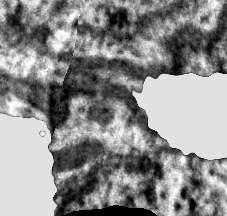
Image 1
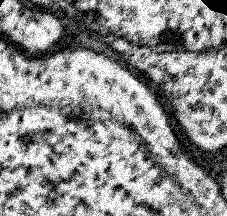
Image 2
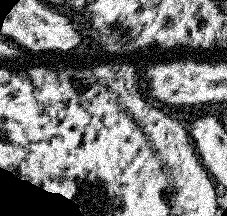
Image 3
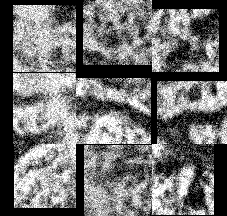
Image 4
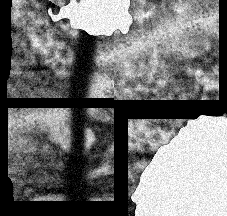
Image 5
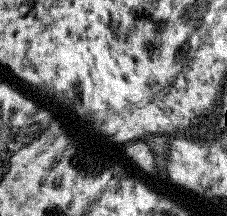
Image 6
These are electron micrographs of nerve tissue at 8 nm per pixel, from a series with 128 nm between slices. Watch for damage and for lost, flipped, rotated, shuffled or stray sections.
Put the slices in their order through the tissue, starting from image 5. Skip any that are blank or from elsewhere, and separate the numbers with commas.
5, 1, 6, 4, 3, 2

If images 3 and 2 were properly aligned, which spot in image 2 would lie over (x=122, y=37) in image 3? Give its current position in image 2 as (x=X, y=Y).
(x=117, y=34)

